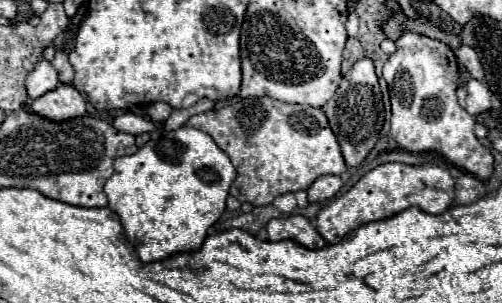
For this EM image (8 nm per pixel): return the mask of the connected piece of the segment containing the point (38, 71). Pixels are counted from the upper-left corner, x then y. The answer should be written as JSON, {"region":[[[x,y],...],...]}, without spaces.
{"region":[[[41,59],[37,63],[37,67],[27,75],[27,93],[29,99],[39,99],[41,95],[53,91],[59,87],[59,79],[57,79],[57,71],[53,71],[53,65],[47,63],[45,59]]]}

